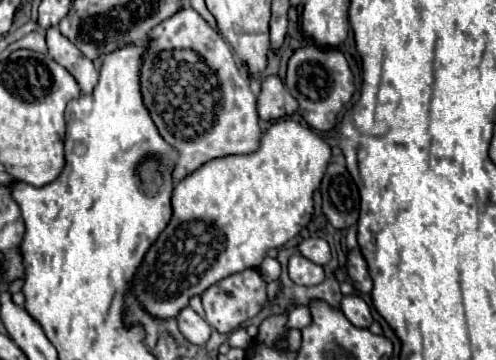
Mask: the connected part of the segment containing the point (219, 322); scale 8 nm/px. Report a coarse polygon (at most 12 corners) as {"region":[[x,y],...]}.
{"region":[[256,269],[202,293],[204,319],[222,335],[258,315],[266,283]]}

